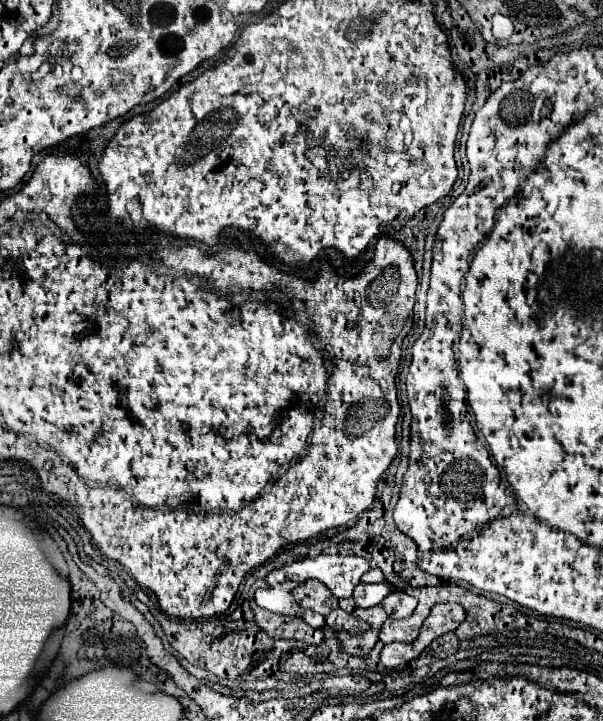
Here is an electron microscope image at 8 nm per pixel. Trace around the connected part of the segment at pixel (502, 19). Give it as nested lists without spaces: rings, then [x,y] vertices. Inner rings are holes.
[[[496,14],[496,16],[494,16],[492,32],[494,32],[494,36],[496,36],[498,40],[510,38],[512,30],[514,30],[514,28],[512,28],[512,20],[506,20],[506,16],[502,16],[502,14]]]

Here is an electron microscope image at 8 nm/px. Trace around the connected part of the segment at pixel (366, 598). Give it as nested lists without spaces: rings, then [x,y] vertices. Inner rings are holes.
[[[388,580],[378,582],[378,584],[358,584],[354,590],[354,602],[360,608],[370,608],[370,606],[380,604],[392,590],[394,586]]]

